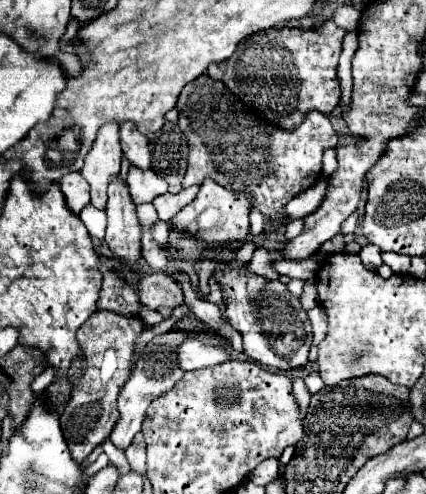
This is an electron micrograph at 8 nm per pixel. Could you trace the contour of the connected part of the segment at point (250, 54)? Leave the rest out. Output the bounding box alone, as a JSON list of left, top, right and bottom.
[208,20,346,130]

